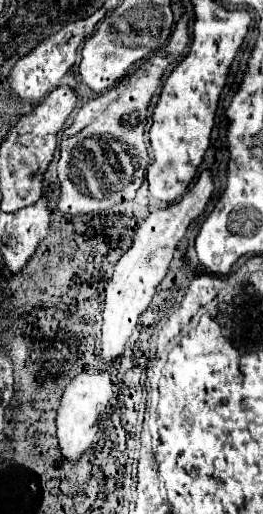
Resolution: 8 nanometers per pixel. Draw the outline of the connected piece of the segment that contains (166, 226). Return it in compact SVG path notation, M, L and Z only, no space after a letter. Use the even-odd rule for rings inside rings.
M203 171L197 177L197 183L193 185L193 189L187 191L181 201L171 203L167 209L159 209L159 211L151 213L145 219L145 223L137 229L131 247L117 261L113 277L111 277L111 283L107 283L103 317L107 317L107 315L141 317L141 313L151 305L159 283L167 275L169 263L173 259L173 253L175 253L179 241L185 237L189 225L205 211L205 205L209 203L211 195L213 195L213 189L215 189L215 185L213 185L211 173ZM113 305L115 305L115 313L111 313Z

